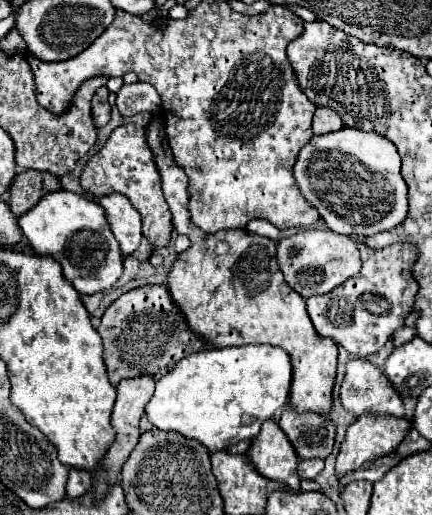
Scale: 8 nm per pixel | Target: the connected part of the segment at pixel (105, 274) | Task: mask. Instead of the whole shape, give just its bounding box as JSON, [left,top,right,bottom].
[17,189,123,295]

